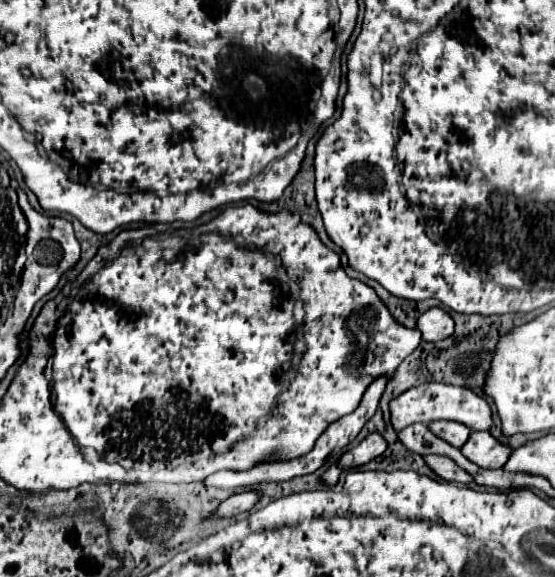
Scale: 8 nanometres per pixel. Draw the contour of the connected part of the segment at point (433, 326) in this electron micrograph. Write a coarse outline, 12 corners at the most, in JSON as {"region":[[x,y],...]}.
{"region":[[443,308],[419,316],[423,340],[439,342],[453,334],[453,318]]}

